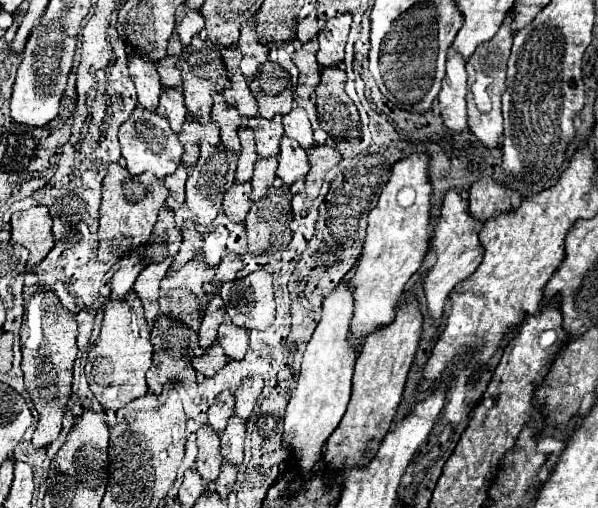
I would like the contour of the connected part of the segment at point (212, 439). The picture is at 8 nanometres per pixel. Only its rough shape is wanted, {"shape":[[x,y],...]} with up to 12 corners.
{"shape":[[209,426],[197,432],[197,460],[205,486],[217,480],[223,456],[219,434]]}

